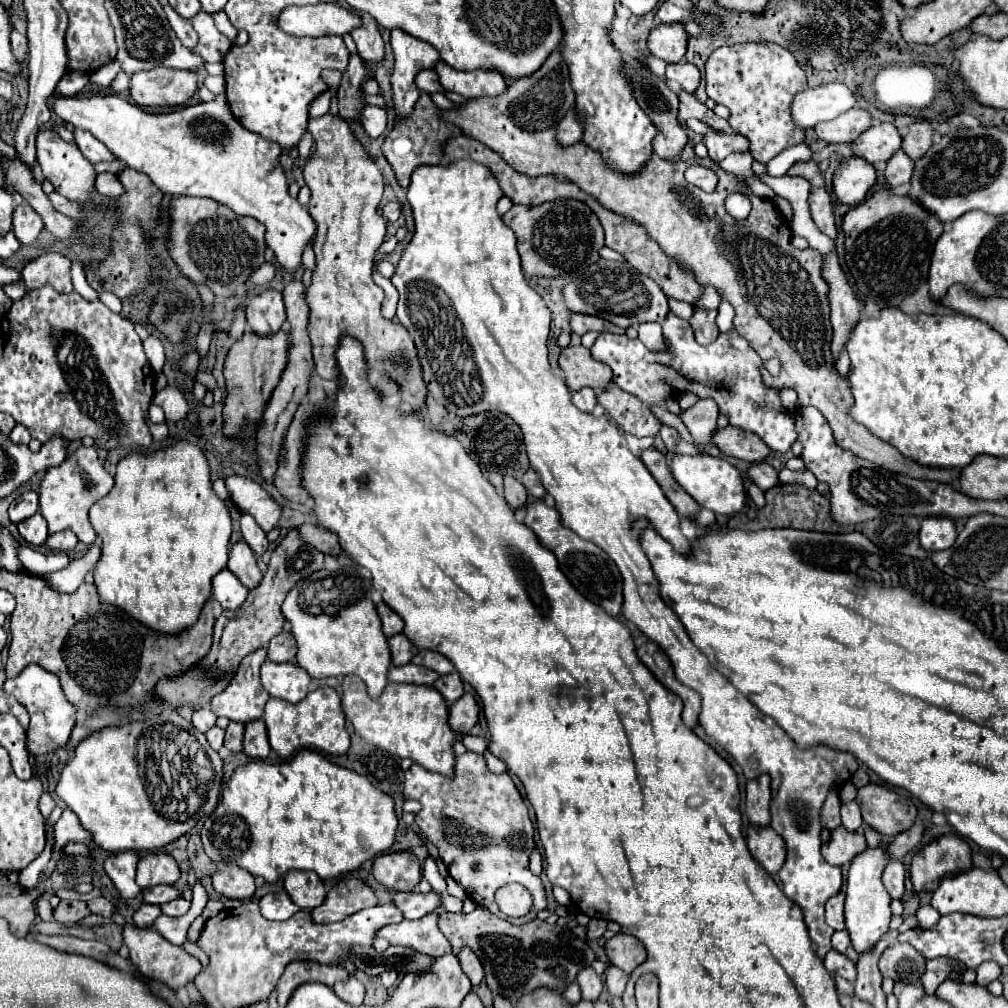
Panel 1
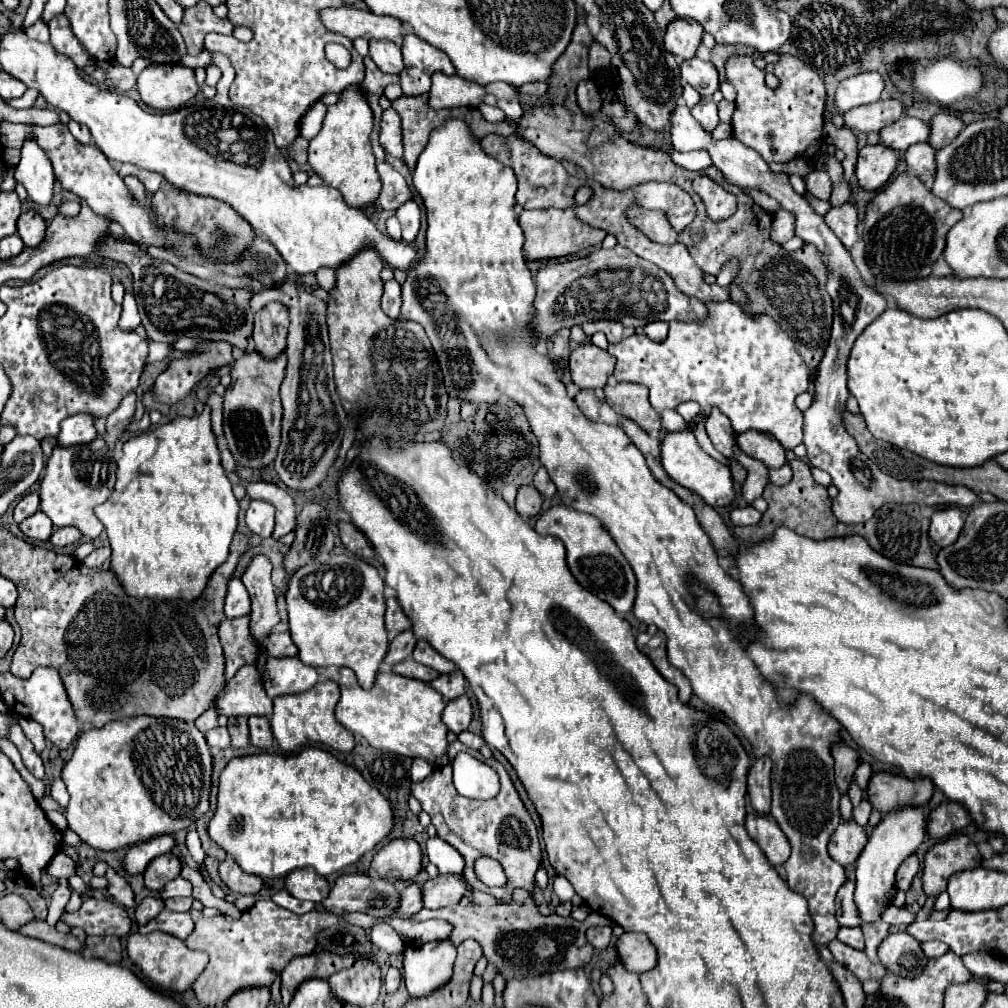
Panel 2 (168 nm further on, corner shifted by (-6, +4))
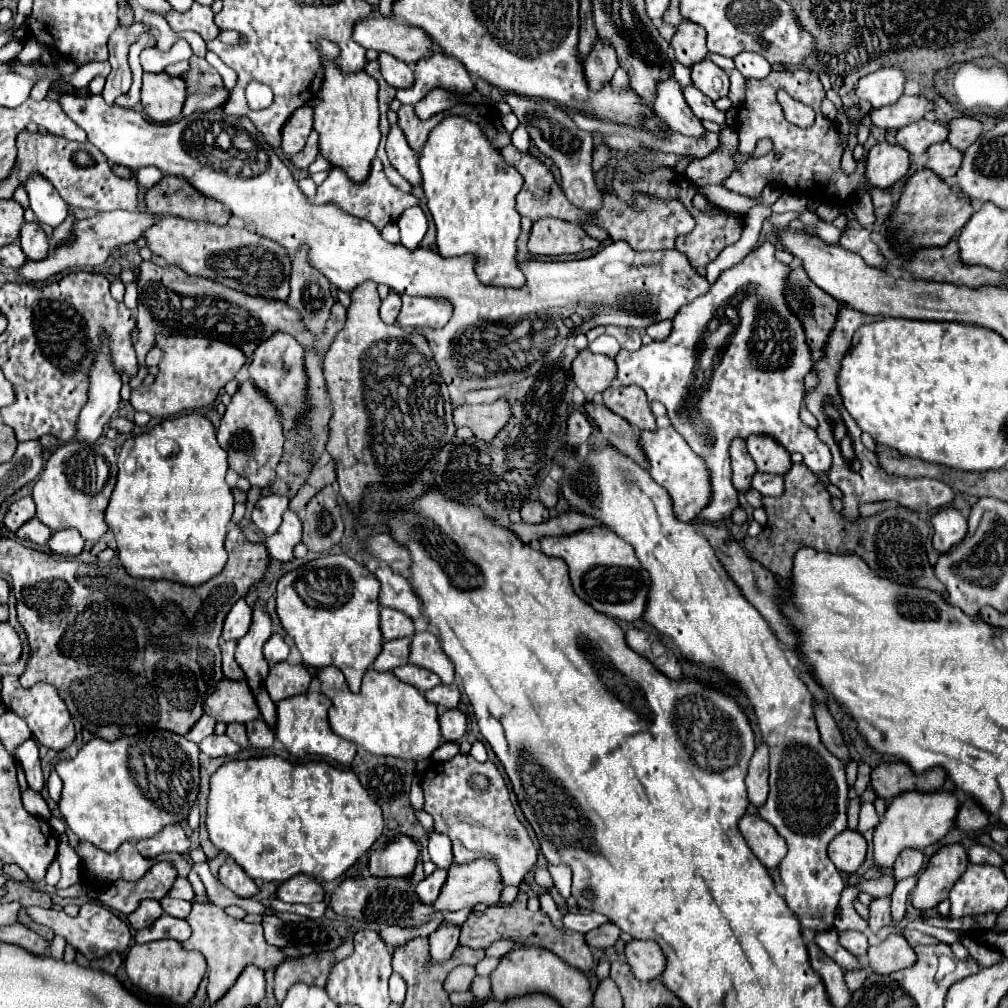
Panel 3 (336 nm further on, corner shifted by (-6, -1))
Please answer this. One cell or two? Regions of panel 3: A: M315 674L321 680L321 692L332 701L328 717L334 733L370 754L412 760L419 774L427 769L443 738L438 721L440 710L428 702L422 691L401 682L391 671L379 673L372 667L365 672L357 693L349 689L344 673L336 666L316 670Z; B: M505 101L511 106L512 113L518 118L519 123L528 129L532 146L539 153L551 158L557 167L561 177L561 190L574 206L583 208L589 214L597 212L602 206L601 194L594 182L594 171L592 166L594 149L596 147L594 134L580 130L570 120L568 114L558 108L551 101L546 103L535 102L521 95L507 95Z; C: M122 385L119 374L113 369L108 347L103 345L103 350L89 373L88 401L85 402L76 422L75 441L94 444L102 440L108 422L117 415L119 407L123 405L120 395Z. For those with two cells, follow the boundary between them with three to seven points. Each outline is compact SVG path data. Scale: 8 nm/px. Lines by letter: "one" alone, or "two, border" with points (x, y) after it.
A: one
B: one
C: one

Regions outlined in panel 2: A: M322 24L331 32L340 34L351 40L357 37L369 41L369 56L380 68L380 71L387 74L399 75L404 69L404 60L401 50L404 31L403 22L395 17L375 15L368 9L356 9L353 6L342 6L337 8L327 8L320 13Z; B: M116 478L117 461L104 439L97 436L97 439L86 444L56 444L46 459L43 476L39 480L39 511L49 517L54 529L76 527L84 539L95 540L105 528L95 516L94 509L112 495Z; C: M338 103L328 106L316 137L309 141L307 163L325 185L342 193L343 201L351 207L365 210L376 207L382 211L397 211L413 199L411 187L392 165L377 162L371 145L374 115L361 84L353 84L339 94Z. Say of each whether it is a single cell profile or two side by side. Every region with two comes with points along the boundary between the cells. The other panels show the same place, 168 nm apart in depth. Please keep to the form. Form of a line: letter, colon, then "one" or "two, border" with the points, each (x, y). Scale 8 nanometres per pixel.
A: two, border (369, 42), (372, 39), (385, 39), (400, 44)
B: one
C: two, border (377, 162), (375, 169), (380, 179), (380, 189), (372, 202), (373, 205)

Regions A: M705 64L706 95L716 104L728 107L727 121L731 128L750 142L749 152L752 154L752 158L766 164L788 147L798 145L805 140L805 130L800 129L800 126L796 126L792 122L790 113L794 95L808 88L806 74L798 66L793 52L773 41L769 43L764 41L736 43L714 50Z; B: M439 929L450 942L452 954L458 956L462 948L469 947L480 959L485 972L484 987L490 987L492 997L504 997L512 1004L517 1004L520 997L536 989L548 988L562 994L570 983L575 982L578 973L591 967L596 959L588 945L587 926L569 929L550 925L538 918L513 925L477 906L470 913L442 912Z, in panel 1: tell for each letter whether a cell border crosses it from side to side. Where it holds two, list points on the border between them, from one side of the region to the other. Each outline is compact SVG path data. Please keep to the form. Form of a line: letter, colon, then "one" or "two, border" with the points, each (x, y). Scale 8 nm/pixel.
A: one
B: one

